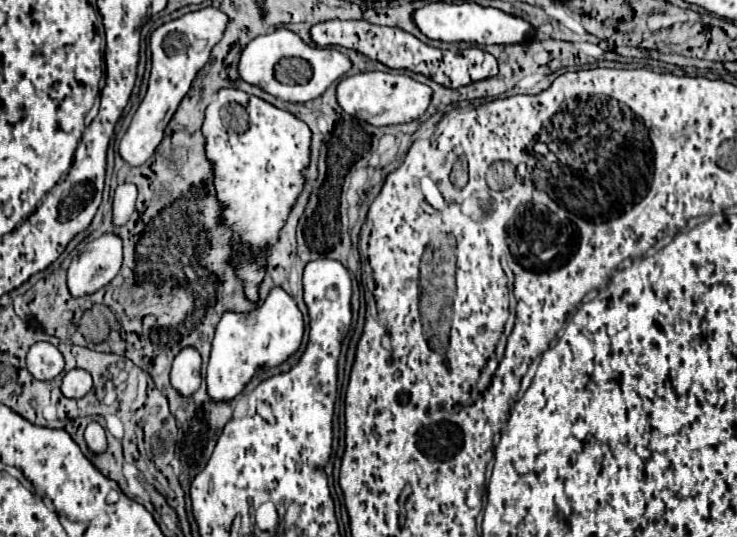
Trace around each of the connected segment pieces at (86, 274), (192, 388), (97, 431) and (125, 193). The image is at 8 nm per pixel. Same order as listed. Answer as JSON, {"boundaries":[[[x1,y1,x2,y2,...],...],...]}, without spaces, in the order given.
{"boundaries":[[[105,233,87,243,79,255,71,259,67,283,71,295,95,293,105,287,121,269,123,243,115,233]],[[183,347,171,369,171,385,183,393,191,395,199,389,201,385,201,355,195,347]],[[93,421,87,425,85,429,85,441,87,441,87,447,93,451,93,453,103,453,105,447,107,447,107,439,105,439,105,429,101,423]],[[123,183,115,189,115,195,113,195,113,223,115,225,127,223,127,219,131,217,135,209,135,199,137,199,137,187,133,183]]]}

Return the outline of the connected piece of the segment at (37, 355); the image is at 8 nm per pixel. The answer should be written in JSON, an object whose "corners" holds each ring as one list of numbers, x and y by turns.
{"corners":[[35,343,27,353,27,369,33,377,47,381,57,377,63,371,63,355,61,351,51,343]]}

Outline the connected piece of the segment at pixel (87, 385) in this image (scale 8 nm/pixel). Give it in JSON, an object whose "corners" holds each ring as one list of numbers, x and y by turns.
{"corners":[[77,367,77,369,71,369,65,373,63,377,63,385,61,385,61,391,65,397,71,397,71,399,79,399,83,397,89,389,91,389,93,381,91,381,91,375,89,371]]}

